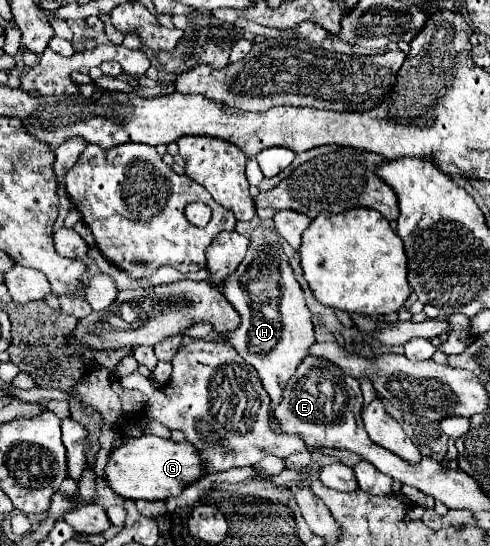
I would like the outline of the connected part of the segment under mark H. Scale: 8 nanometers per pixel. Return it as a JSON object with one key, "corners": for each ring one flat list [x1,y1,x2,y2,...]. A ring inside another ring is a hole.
{"corners":[[257,228,251,234,251,244,245,260,223,284,225,298,241,314,241,326,225,336,213,334,213,340,229,342,257,372,271,398,271,410,281,402,281,392,301,360,309,354,315,342,311,312,305,306,303,290,293,276,293,268,281,250,281,242,273,230],[251,268,257,268,257,276,251,278]]}

